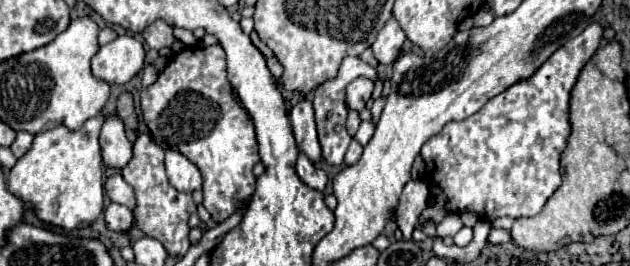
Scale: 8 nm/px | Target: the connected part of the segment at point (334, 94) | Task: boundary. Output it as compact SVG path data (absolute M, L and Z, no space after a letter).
M348 56L344 58L342 66L340 66L340 72L334 80L328 80L324 84L320 84L316 90L314 90L314 110L316 110L316 126L318 126L318 138L320 138L320 146L322 146L322 156L328 164L332 166L340 166L344 162L344 154L348 150L348 144L350 144L350 134L346 132L346 116L348 116L348 108L344 104L344 88L356 80L356 78L368 78L368 80L378 80L378 72L376 68L372 68L370 64L362 62L358 56Z

